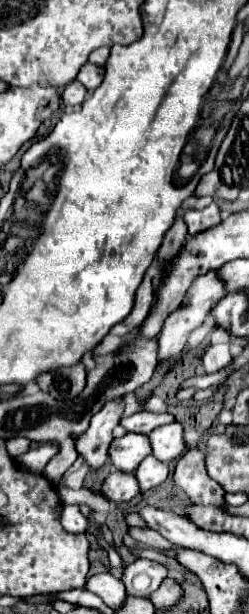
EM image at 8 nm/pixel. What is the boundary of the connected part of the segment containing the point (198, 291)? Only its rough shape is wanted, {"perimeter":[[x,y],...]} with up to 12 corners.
{"perimeter":[[217,270],[197,276],[159,334],[159,360],[185,348],[227,286]]}

